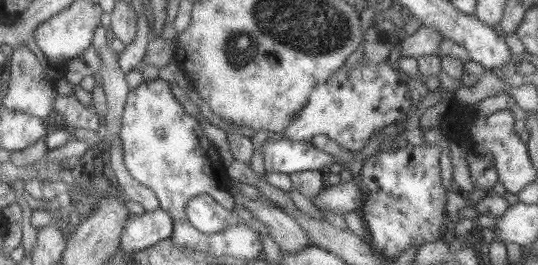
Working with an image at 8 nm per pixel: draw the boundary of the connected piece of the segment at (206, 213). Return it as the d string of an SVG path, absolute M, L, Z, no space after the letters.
M199 194L194 198L190 198L186 205L186 216L188 221L202 233L217 234L222 230L236 226L239 222L243 222L243 224L249 226L254 232L257 232L261 240L265 236L270 235L269 228L265 224L262 224L260 220L254 218L254 215L246 207L236 204L236 207L233 209L228 209L219 204L210 194Z

